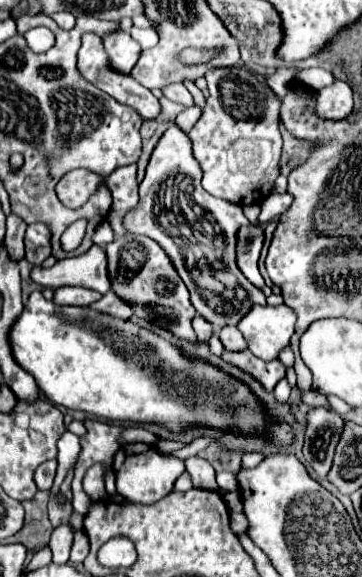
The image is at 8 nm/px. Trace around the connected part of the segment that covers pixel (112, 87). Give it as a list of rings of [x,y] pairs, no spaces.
[[[84,33],[82,35],[82,49],[78,51],[78,69],[82,73],[82,77],[86,77],[90,83],[94,83],[98,89],[102,89],[104,93],[112,95],[118,103],[124,103],[128,107],[132,107],[134,111],[138,111],[138,115],[146,121],[150,119],[156,119],[160,113],[162,113],[162,107],[160,107],[160,101],[146,89],[142,87],[138,81],[134,81],[130,75],[118,75],[114,71],[110,71],[108,63],[106,63],[106,53],[104,53],[104,47],[102,47],[102,39],[94,33]]]

